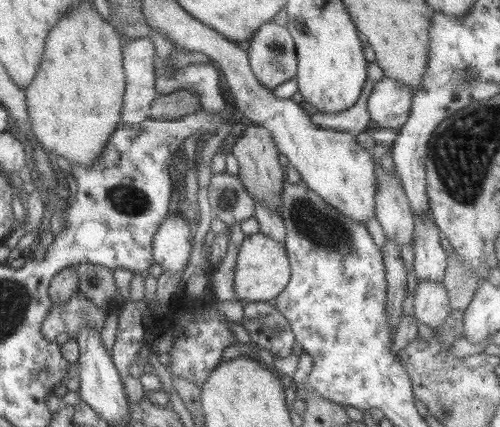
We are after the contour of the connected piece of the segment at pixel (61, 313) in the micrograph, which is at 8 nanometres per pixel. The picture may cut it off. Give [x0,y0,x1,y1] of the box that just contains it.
[40,293,106,341]

